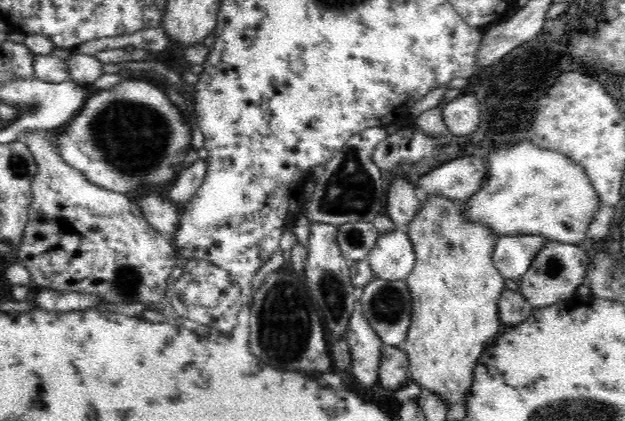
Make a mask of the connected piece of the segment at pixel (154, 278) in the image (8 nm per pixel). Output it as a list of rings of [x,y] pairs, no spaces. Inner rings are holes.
[[[26,131],[25,133],[19,134],[17,138],[19,142],[24,143],[24,145],[30,149],[37,164],[37,173],[34,175],[31,184],[33,197],[28,210],[29,220],[24,230],[22,244],[18,246],[20,262],[30,271],[31,280],[34,280],[38,286],[44,286],[44,288],[50,288],[58,292],[93,294],[97,296],[97,298],[101,298],[101,300],[114,304],[134,304],[134,302],[140,302],[145,304],[148,310],[158,310],[158,308],[164,304],[164,298],[166,298],[167,292],[166,282],[168,278],[170,278],[170,272],[172,272],[172,269],[175,267],[178,257],[174,244],[170,242],[170,239],[166,240],[166,238],[163,238],[162,235],[148,223],[146,217],[144,217],[144,213],[142,213],[142,209],[138,207],[138,202],[136,202],[134,198],[92,184],[80,171],[64,162],[57,148],[50,144],[50,140],[46,138],[46,135],[42,137],[32,136],[36,136],[36,131]]]

